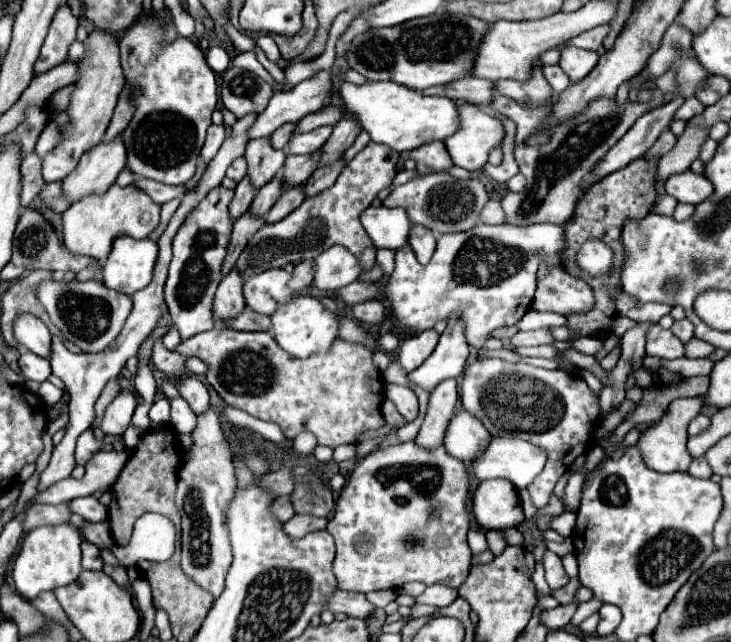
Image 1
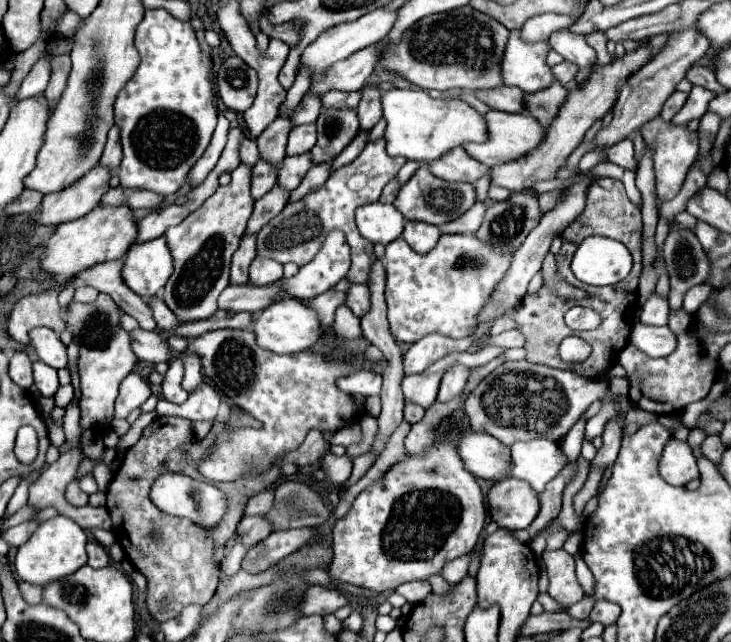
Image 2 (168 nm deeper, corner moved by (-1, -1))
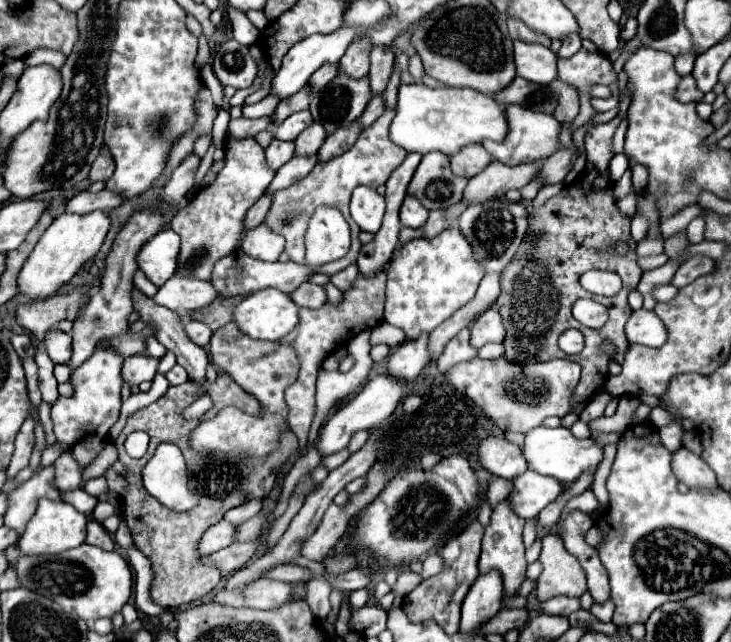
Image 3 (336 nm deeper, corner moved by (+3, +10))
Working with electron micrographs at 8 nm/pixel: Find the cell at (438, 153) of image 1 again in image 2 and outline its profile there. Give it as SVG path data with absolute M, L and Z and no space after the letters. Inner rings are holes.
M454 147L452 151L444 153L442 157L434 159L430 163L422 163L422 165L428 167L432 175L436 175L438 179L444 179L444 181L474 183L490 171L490 167L484 167L482 163L476 163L476 159L466 155L466 151L462 151L462 147Z

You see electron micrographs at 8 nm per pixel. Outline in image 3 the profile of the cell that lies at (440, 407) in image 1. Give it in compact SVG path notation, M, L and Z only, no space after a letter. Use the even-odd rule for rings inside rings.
M462 328L462 330L458 332L458 336L452 338L452 340L446 344L440 360L436 362L436 364L438 364L438 370L440 370L442 374L444 374L452 364L458 364L458 362L464 362L464 360L470 360L470 358L476 356L476 350L470 346L468 338L470 338L470 330L468 330L468 328Z

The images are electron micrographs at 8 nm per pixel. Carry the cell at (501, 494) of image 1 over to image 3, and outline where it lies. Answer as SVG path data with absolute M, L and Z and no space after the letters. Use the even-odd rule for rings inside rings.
M528 470L524 472L524 476L518 476L514 480L514 490L508 496L508 500L512 502L514 512L518 516L536 518L540 510L546 508L550 502L554 502L564 490L566 490L564 482Z

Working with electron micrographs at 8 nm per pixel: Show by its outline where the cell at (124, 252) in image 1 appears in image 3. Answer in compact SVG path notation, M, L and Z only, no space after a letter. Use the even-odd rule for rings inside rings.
M162 230L142 246L136 256L136 262L150 282L162 286L168 278L176 274L178 252L180 236L174 230Z

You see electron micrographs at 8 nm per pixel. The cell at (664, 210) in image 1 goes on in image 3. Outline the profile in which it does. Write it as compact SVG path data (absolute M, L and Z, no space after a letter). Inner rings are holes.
M702 217L695 218L687 227L687 237L691 244L698 244L704 240L705 220Z

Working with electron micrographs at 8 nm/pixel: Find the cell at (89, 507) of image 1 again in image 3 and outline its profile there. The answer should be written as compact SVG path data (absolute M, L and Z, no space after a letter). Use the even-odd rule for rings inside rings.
M60 454L54 462L54 478L60 490L74 490L80 486L82 468L76 464L76 460L72 460L72 456Z

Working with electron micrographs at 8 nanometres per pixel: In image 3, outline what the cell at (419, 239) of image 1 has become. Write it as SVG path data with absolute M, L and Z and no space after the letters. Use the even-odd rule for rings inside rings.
M406 196L402 208L400 208L400 222L402 226L408 228L420 228L424 226L428 220L428 210L414 198L414 196Z

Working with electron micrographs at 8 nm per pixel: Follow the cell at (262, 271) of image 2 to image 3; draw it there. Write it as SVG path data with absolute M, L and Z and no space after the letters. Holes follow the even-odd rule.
M258 224L256 228L244 232L242 250L258 260L276 262L278 256L284 252L284 238L270 230L266 224Z

